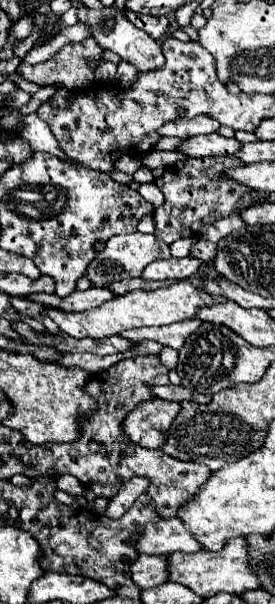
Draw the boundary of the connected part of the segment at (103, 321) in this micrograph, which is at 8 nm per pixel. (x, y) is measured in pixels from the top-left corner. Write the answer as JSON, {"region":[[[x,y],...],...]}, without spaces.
{"region":[[[182,280],[182,282],[174,282],[168,288],[158,288],[158,290],[148,290],[148,292],[132,290],[132,292],[126,292],[124,296],[116,296],[116,298],[100,304],[98,308],[90,308],[84,312],[66,312],[60,308],[46,310],[44,308],[42,314],[50,316],[58,324],[58,328],[72,338],[106,338],[106,336],[114,336],[114,334],[120,334],[122,330],[130,330],[130,328],[166,326],[166,324],[174,324],[174,322],[182,322],[182,320],[192,320],[198,308],[210,306],[210,304],[214,304],[214,296],[200,290],[192,282]]]}

